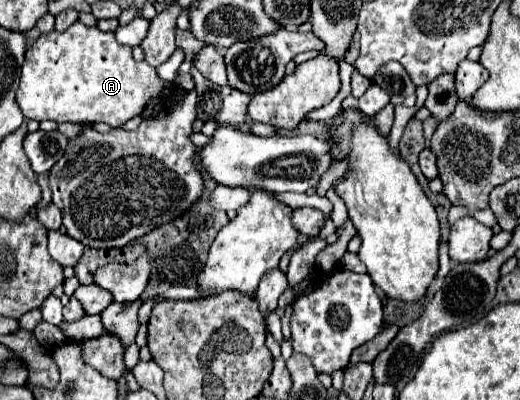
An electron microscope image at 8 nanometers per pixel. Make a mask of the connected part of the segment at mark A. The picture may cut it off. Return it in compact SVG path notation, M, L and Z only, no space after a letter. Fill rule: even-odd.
M76 21L64 33L52 31L40 35L34 41L34 45L26 51L16 101L26 119L34 119L34 121L52 119L56 123L70 121L70 123L88 123L88 125L106 123L112 129L116 129L122 127L128 119L142 113L150 97L162 97L170 87L172 87L170 83L158 79L156 71L146 61L136 63L132 59L132 47L120 45L114 33L102 33L98 27L86 27L84 23Z

